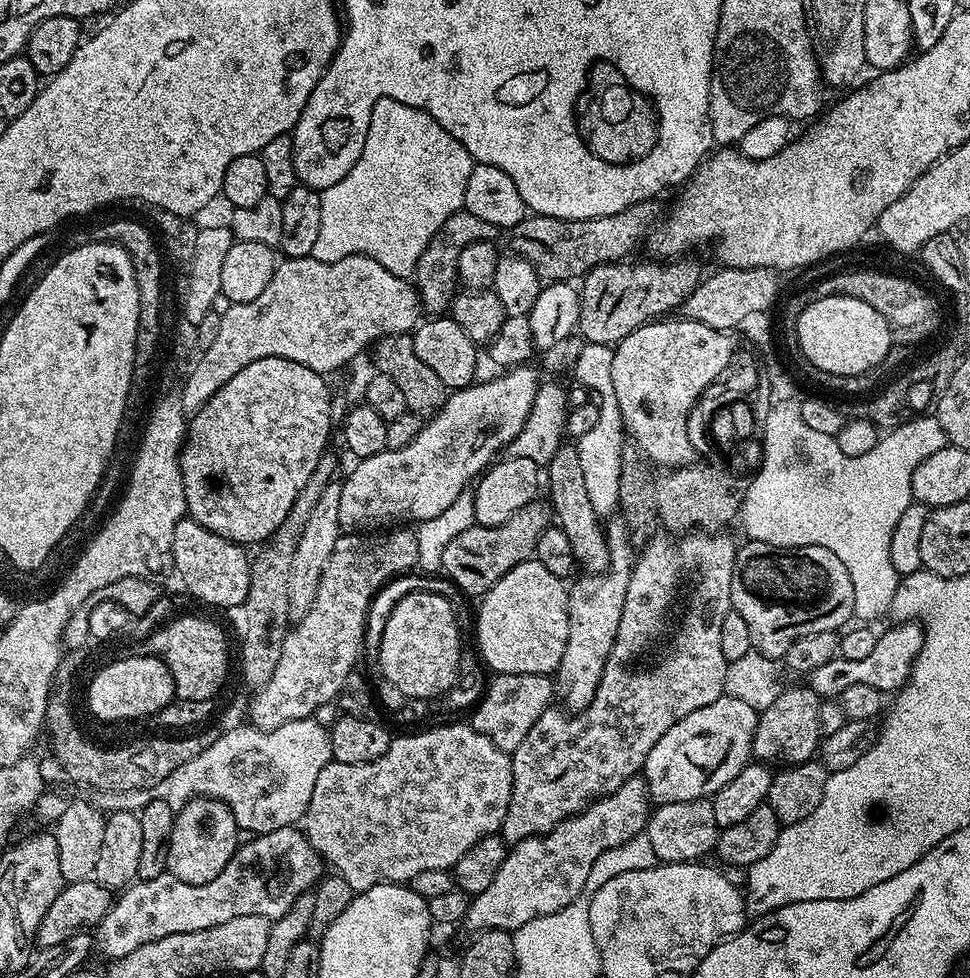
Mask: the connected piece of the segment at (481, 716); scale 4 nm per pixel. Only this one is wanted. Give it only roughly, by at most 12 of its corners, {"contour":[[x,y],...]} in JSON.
{"contour":[[551,675],[487,681],[472,729],[512,753],[554,700]]}

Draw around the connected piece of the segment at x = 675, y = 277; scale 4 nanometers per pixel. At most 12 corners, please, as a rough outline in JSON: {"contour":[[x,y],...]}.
{"contour":[[692,258],[617,262],[583,277],[578,332],[617,345],[681,307]]}

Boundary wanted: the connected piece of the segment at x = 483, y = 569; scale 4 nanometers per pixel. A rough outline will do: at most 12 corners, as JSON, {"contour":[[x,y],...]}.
{"contour":[[540,498],[502,526],[451,539],[443,575],[463,595],[484,593],[533,559],[549,526]]}

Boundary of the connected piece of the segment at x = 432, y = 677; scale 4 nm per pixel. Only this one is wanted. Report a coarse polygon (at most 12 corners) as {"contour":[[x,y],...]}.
{"contour":[[411,592],[382,630],[378,671],[435,701],[460,674],[453,601]]}

